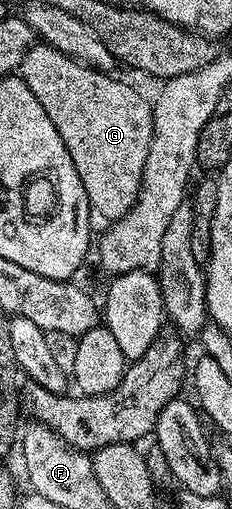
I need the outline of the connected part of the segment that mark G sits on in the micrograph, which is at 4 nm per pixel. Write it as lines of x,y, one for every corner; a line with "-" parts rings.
36,44
27,51
18,73
65,140
92,211
106,220
124,218
139,198
153,136
152,103
133,87
111,78
115,76
93,70
46,44

